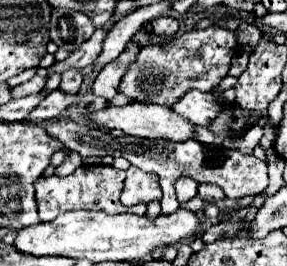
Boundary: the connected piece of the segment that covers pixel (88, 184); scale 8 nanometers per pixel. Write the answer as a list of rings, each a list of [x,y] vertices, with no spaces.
[[[81,165],[67,177],[59,175],[43,175],[35,181],[35,199],[39,207],[39,219],[41,221],[53,221],[63,211],[75,211],[75,209],[103,209],[107,213],[147,213],[147,207],[125,207],[119,203],[119,193],[123,187],[125,173],[115,169],[113,165]]]

